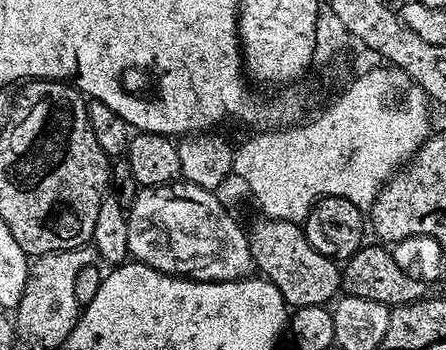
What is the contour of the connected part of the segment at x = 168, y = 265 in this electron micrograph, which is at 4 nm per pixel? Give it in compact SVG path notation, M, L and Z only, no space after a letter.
M175 182L173 184L161 184L160 186L152 186L151 188L139 187L135 196L135 201L128 211L128 250L130 256L137 263L146 264L150 268L155 268L158 272L166 272L170 276L180 276L192 280L241 280L251 275L254 268L254 259L250 253L250 237L245 227L241 228L236 221L230 217L230 212L217 200L214 192L204 190L195 184L185 182Z

